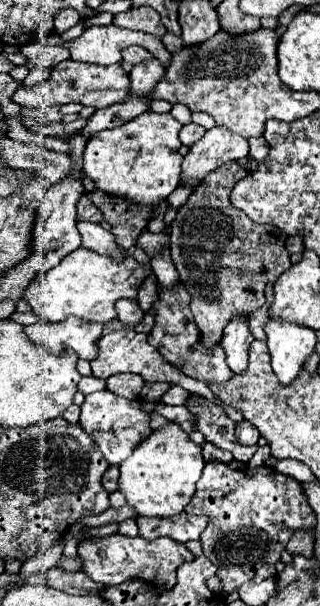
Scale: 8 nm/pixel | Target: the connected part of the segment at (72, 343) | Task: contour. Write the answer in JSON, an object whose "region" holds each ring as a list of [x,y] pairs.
{"region":[[[67,317],[59,323],[41,321],[25,327],[25,335],[41,345],[53,355],[65,355],[67,349],[73,349],[83,359],[93,359],[97,355],[97,339],[101,337],[101,323],[87,323],[77,317]]]}

